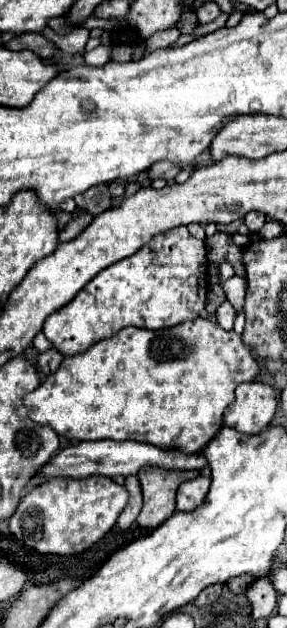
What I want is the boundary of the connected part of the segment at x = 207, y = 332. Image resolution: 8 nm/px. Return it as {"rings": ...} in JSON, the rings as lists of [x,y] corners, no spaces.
{"rings":[[[197,317],[197,321],[183,321],[165,331],[125,327],[113,337],[95,343],[85,353],[65,357],[59,369],[49,375],[37,391],[23,397],[23,403],[35,423],[51,425],[67,439],[139,441],[195,455],[201,453],[223,427],[223,411],[233,401],[235,387],[245,381],[255,381],[259,371],[259,363],[241,335],[233,329],[225,331],[205,317]]]}

